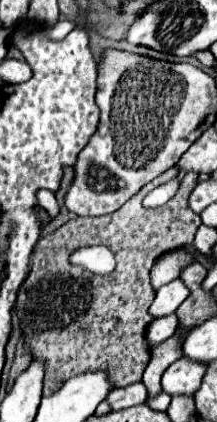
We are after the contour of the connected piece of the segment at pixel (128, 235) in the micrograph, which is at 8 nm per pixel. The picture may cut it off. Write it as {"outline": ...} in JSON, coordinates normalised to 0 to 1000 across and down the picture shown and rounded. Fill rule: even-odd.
{"outline":[[[793,393],[728,422],[710,422],[691,436],[673,436],[627,464],[608,464],[562,493],[544,493],[525,507],[488,512],[442,512],[442,517],[332,517],[313,521],[286,540],[258,550],[194,559],[147,597],[147,640],[111,673],[92,678],[83,711],[74,711],[74,744],[92,754],[92,777],[111,787],[120,825],[138,825],[147,844],[175,844],[212,863],[212,891],[203,891],[203,938],[230,938],[295,910],[323,891],[406,882],[406,877],[498,877],[516,891],[516,905],[544,919],[581,919],[618,905],[654,900],[654,882],[691,853],[691,820],[673,806],[673,777],[710,758],[682,739],[719,687],[691,678],[691,635],[700,621],[774,597],[811,592],[829,583],[885,578],[894,555],[912,545],[922,512],[903,512],[866,493],[866,464],[885,445],[912,436],[912,412],[903,408],[857,408],[848,427],[829,436],[820,460],[756,488],[673,498],[654,493],[654,474],[682,462],[691,450],[719,441],[765,436],[774,427],[820,417],[820,398]],[[479,578],[498,583],[525,607],[535,607],[535,640],[498,654],[452,654],[424,645],[396,645],[369,630],[323,626],[323,602],[378,583],[442,583]]]}

